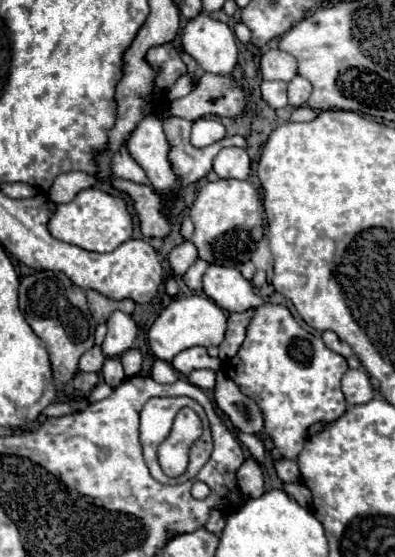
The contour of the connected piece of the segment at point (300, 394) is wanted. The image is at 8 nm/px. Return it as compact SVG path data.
M263 304L257 308L247 328L247 338L241 344L239 352L231 360L223 362L223 372L241 388L243 394L251 396L263 410L265 434L275 444L273 458L285 456L291 460L295 460L297 454L303 450L307 428L313 422L333 422L339 416L343 416L343 412L347 410L347 404L341 392L341 378L345 370L347 370L347 360L343 356L329 350L323 344L321 336L313 336L307 330L303 330L287 308L275 306L275 304Z

